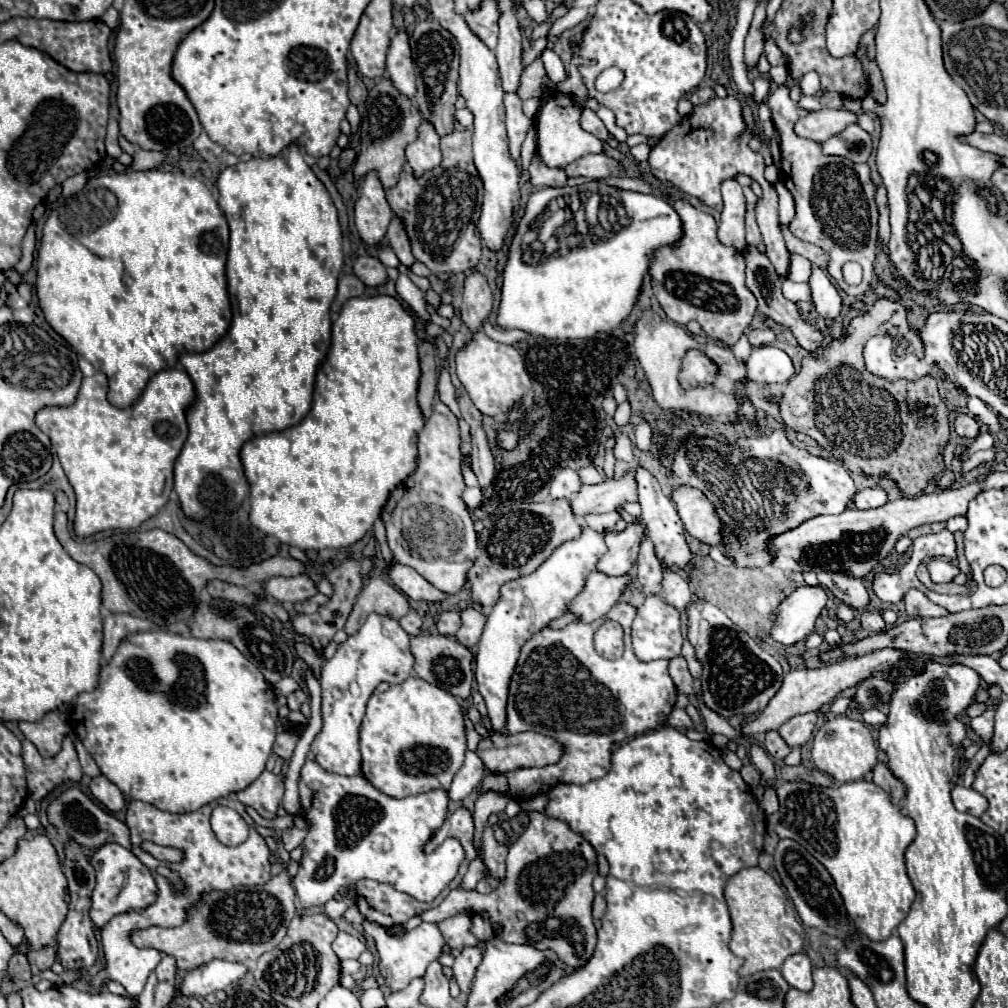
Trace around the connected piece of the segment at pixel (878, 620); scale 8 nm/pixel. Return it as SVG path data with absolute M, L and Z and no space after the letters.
M864 609L860 613L860 623L862 623L862 629L866 629L868 633L878 633L878 631L884 631L886 629L886 623L884 623L880 611Z

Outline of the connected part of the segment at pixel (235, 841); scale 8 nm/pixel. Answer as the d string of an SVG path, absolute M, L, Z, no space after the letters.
M218 805L210 817L212 831L224 845L240 845L248 837L246 821L232 809Z

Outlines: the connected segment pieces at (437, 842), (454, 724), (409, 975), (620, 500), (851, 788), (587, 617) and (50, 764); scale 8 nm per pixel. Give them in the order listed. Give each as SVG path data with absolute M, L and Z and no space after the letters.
M458 807L444 821L444 825L436 831L436 835L424 846L424 852L430 853L434 849L438 849L448 837L458 839L462 843L465 853L465 858L459 867L457 876L449 884L449 889L452 890L460 886L462 878L468 869L468 865L477 856L477 851L474 849L472 842L472 837L474 837L474 817L472 817L472 813L466 807Z
M410 677L386 693L374 693L360 727L362 773L382 793L408 797L430 789L448 791L466 755L466 727L458 697Z
M364 921L364 931L366 931L366 935L370 935L376 941L376 949L378 949L378 957L380 957L380 973L388 979L392 991L400 991L414 977L422 977L426 973L426 967L430 965L430 961L438 959L442 953L442 947L444 947L444 939L434 923L420 923L412 931L406 931L402 935L390 935L378 923Z
M630 467L620 479L606 479L600 485L582 485L572 497L572 509L576 515L608 513L638 501L638 483L634 479L636 467Z
M794 781L780 783L776 793L780 799L780 809L772 815L772 823L770 817L766 819L768 829L776 831L776 835L782 839L790 837L798 841L828 869L838 893L846 903L846 913L854 923L856 935L866 935L870 941L886 941L894 933L896 925L908 915L916 897L904 867L904 851L916 835L912 819L904 817L900 809L890 803L888 793L884 793L872 781L852 781L830 789Z
M592 571L588 575L584 591L570 603L568 609L586 623L602 619L618 603L620 595L624 593L630 581L632 581L630 575L610 577L602 575L600 571Z
M70 737L64 739L62 749L54 757L42 757L30 741L22 741L24 765L28 779L28 797L42 801L60 783L80 783L82 767Z

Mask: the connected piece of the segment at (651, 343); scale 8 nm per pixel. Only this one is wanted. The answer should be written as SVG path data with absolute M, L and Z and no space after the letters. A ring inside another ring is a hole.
M644 311L642 317L638 319L634 347L636 347L636 357L652 387L652 395L662 409L686 411L686 413L692 413L698 417L714 417L714 409L726 409L726 405L740 405L740 399L736 393L736 383L746 379L746 365L744 365L744 361L736 359L732 351L726 351L726 349L720 349L714 345L700 345L698 339L694 335L690 335L684 327L680 327L676 323L668 323L668 319L662 319L652 311ZM688 349L702 349L710 359L716 361L716 365L720 367L720 373L718 373L714 387L692 389L692 391L684 391L680 387L680 383L678 383L680 361Z

